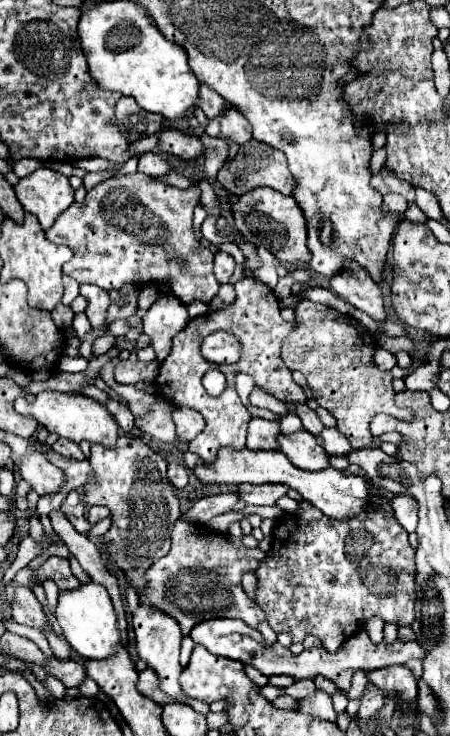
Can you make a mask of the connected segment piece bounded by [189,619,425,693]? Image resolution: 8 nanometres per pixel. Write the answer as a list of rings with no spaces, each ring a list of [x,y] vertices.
[[[211,619],[211,621],[203,621],[197,627],[191,629],[189,637],[203,645],[209,653],[219,655],[219,657],[227,657],[227,659],[235,659],[239,663],[245,665],[253,665],[255,669],[259,669],[263,675],[289,675],[293,679],[315,679],[315,677],[325,677],[331,679],[341,691],[349,691],[351,687],[351,679],[357,671],[377,671],[381,667],[391,667],[391,665],[403,665],[409,659],[423,659],[425,651],[423,647],[419,647],[417,641],[395,641],[393,645],[385,645],[385,641],[381,641],[379,645],[371,643],[365,629],[361,629],[359,633],[355,633],[351,639],[347,639],[347,643],[343,643],[343,647],[337,653],[329,653],[323,647],[311,647],[307,651],[303,651],[301,655],[291,655],[289,649],[283,649],[279,643],[273,645],[265,645],[263,637],[257,629],[247,627],[243,621],[239,619]]]

